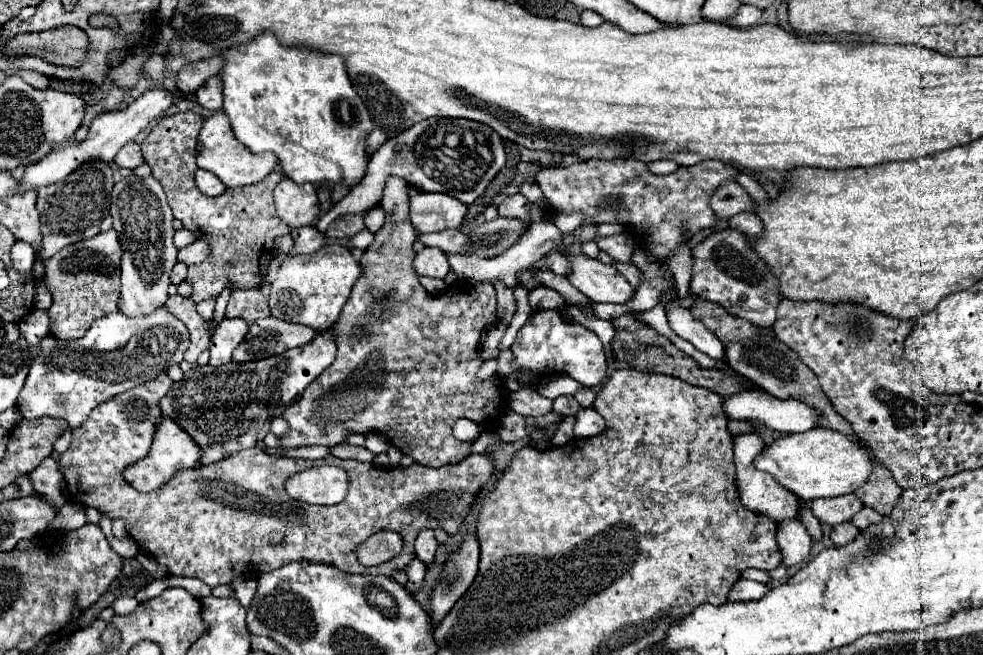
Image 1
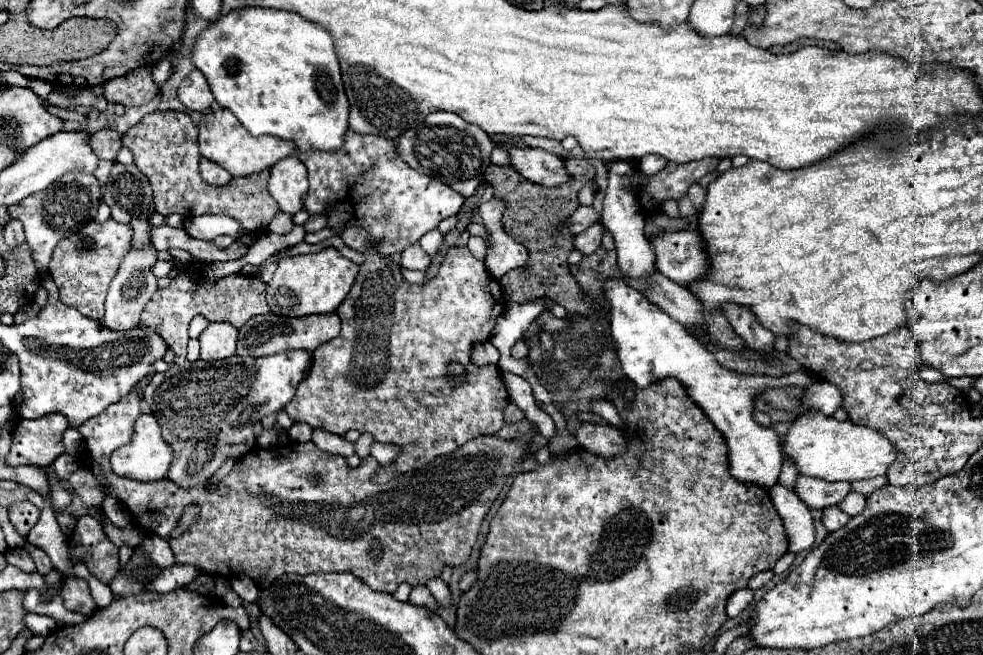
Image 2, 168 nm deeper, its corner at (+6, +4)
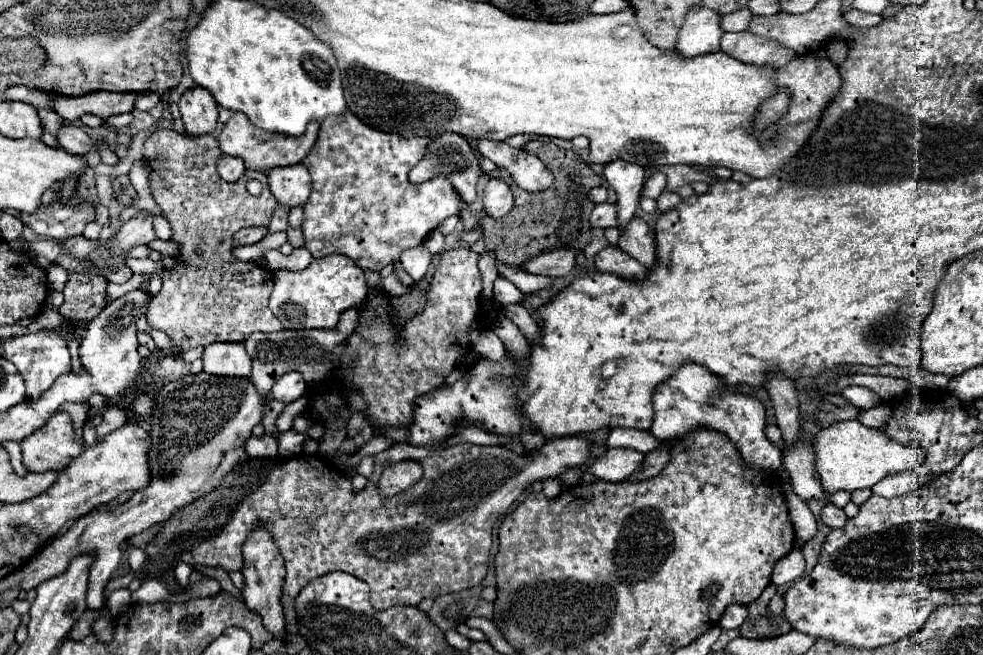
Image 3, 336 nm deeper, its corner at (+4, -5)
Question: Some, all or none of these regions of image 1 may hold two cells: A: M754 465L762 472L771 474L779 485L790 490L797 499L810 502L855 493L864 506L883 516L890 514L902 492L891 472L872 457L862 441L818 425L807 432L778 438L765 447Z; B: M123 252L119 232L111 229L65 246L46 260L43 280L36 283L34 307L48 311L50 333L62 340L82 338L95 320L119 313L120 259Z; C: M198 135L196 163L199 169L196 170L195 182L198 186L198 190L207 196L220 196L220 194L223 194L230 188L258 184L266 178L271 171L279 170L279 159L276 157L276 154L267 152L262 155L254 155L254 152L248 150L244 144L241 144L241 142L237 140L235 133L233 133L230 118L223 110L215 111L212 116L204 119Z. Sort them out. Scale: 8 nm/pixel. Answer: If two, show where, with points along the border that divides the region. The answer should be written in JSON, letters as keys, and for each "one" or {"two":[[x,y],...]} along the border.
{"A":{"two":[[875,460],[866,482],[855,492]]},"B":{"two":[[43,280],[51,297],[51,304],[48,310]]},"C":{"two":[[199,169],[211,171],[228,188]]}}

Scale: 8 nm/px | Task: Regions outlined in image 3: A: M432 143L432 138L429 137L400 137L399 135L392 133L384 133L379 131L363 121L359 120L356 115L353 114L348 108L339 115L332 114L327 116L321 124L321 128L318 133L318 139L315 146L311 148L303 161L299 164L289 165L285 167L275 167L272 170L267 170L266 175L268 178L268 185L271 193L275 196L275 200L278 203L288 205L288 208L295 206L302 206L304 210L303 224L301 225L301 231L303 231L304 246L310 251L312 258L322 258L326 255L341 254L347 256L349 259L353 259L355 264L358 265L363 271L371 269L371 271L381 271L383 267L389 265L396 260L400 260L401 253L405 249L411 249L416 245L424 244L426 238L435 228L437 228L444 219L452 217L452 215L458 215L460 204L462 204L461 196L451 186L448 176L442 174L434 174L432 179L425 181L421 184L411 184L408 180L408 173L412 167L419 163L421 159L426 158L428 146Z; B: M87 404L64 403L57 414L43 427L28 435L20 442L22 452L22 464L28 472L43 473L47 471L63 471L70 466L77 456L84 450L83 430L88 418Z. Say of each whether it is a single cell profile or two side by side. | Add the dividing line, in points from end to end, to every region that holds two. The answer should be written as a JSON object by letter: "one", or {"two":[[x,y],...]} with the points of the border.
{"A":{"two":[[302,162],[311,178],[311,190],[303,206]]},"B":{"two":[[60,410],[64,410],[70,416],[73,422],[75,437],[82,442]]}}

